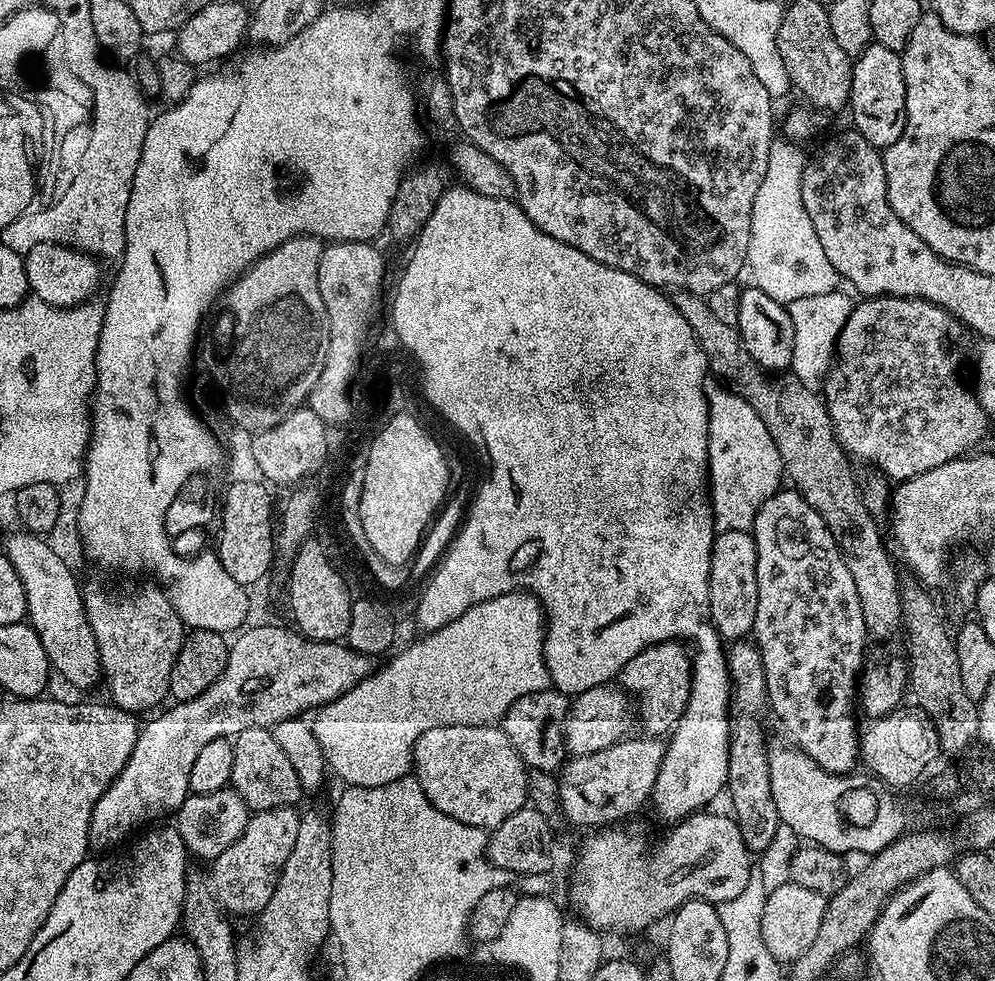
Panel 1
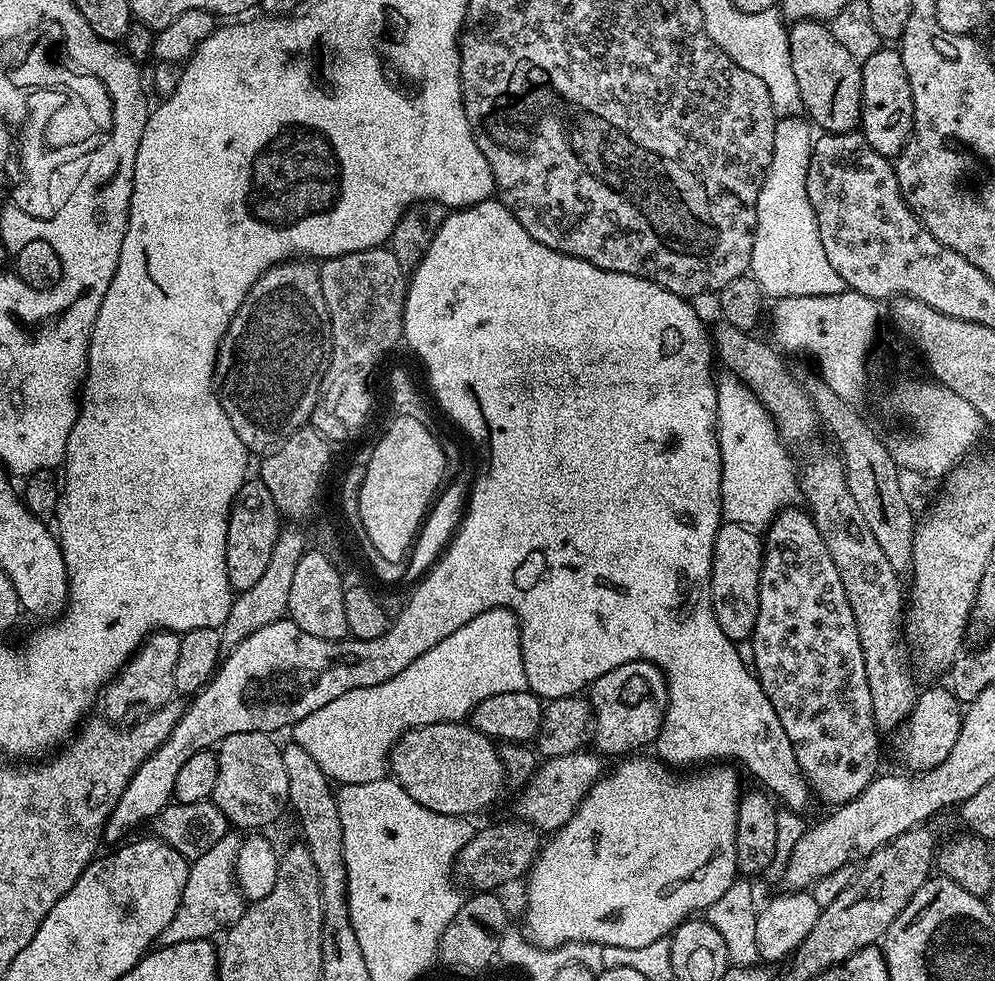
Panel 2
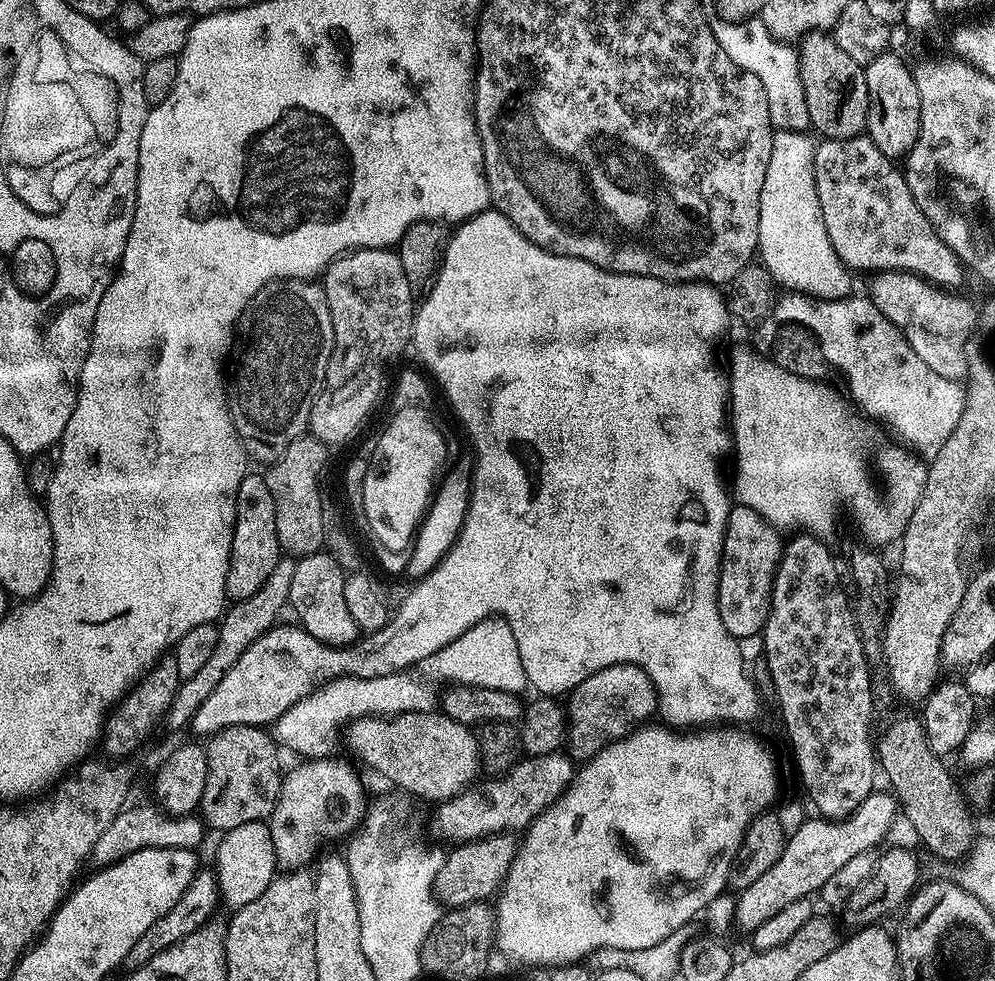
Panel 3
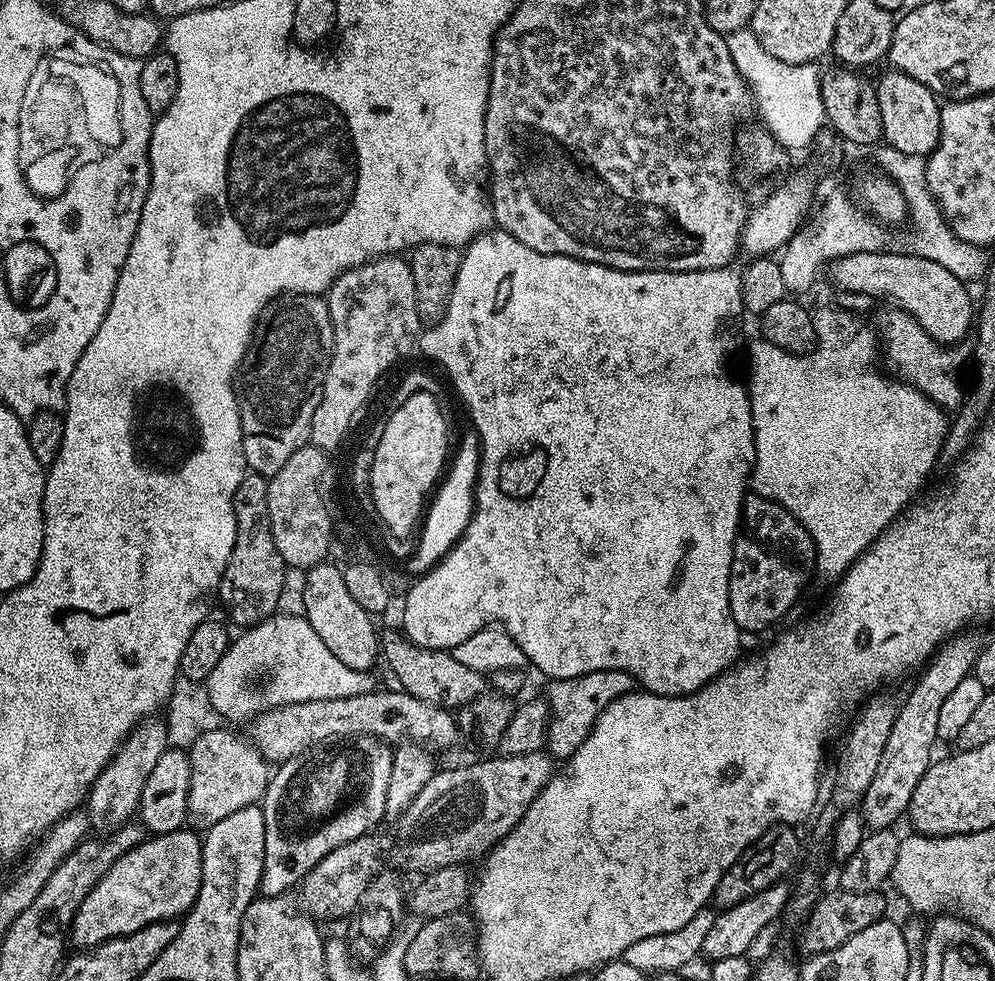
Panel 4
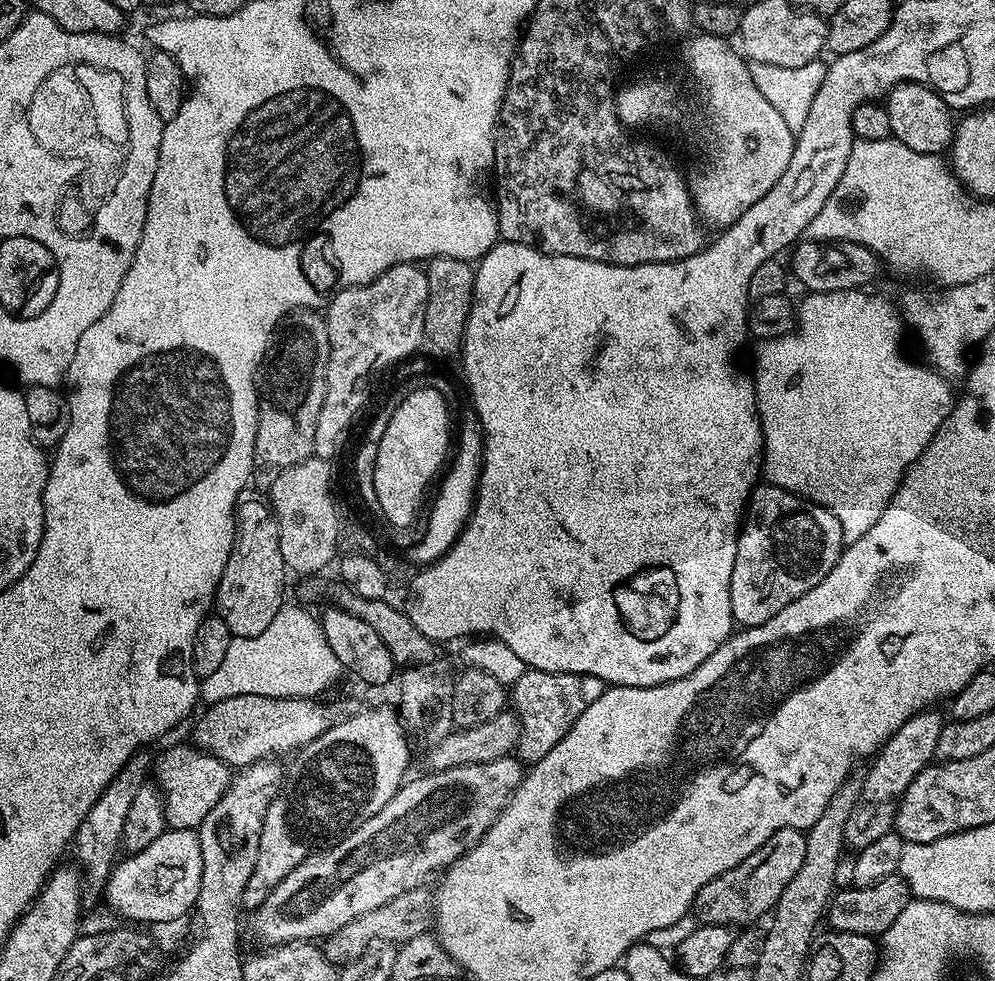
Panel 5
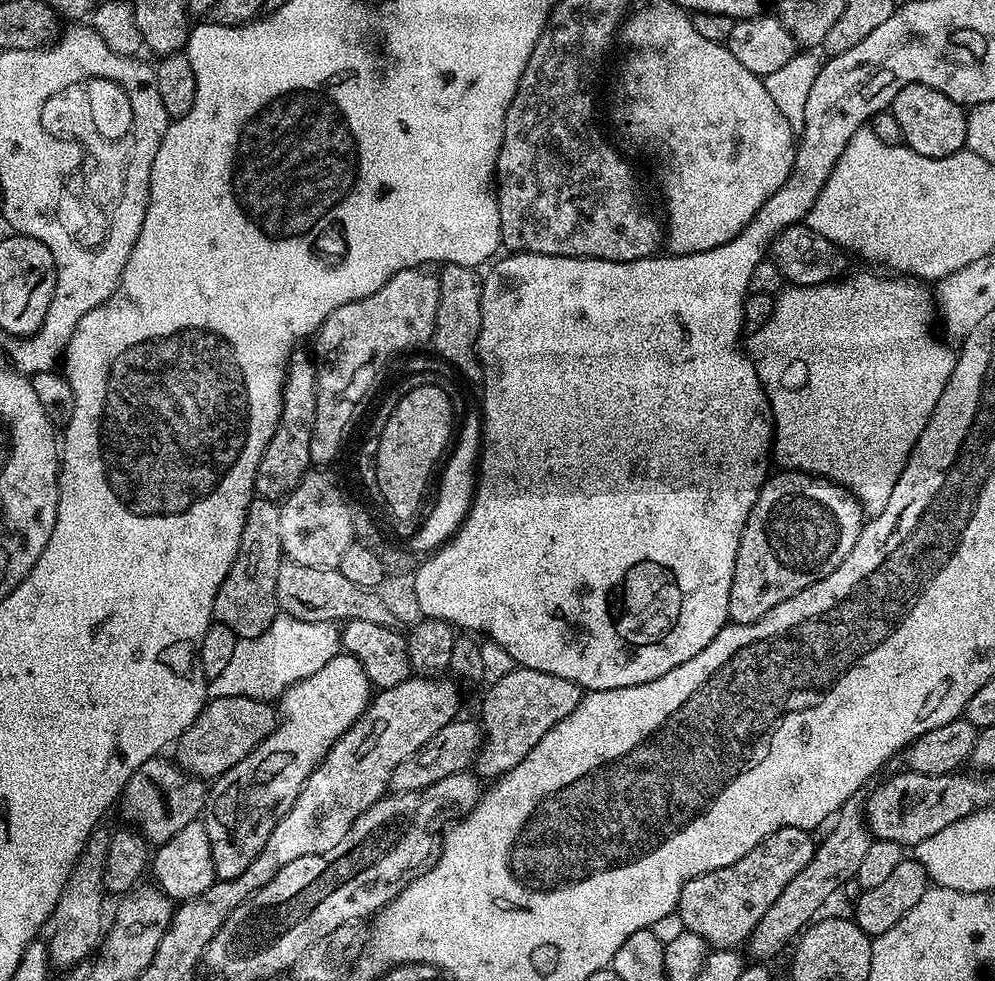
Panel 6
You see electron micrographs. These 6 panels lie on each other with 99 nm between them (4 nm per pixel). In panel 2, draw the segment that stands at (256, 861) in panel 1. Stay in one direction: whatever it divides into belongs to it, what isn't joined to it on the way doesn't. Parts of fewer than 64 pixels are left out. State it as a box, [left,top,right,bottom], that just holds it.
[156,834,246,947]

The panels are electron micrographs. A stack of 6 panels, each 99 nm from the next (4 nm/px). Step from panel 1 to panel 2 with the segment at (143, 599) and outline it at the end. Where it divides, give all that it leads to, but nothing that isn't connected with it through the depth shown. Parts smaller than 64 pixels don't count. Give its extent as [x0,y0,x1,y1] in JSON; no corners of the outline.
[103,630,180,722]

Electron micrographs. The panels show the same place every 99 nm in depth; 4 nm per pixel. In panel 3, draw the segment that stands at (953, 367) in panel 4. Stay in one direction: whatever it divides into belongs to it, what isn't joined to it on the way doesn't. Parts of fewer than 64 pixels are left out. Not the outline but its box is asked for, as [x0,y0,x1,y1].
[774,290,965,458]

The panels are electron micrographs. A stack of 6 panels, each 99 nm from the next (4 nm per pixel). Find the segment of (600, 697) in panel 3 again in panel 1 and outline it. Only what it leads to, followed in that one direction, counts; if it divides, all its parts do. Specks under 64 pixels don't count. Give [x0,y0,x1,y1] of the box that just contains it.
[618,640,692,737]

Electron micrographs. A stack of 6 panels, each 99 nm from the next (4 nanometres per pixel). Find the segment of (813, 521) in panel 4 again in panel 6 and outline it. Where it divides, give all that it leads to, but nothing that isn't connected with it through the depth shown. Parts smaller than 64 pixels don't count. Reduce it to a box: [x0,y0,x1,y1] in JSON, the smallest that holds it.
[746,276,957,518]

